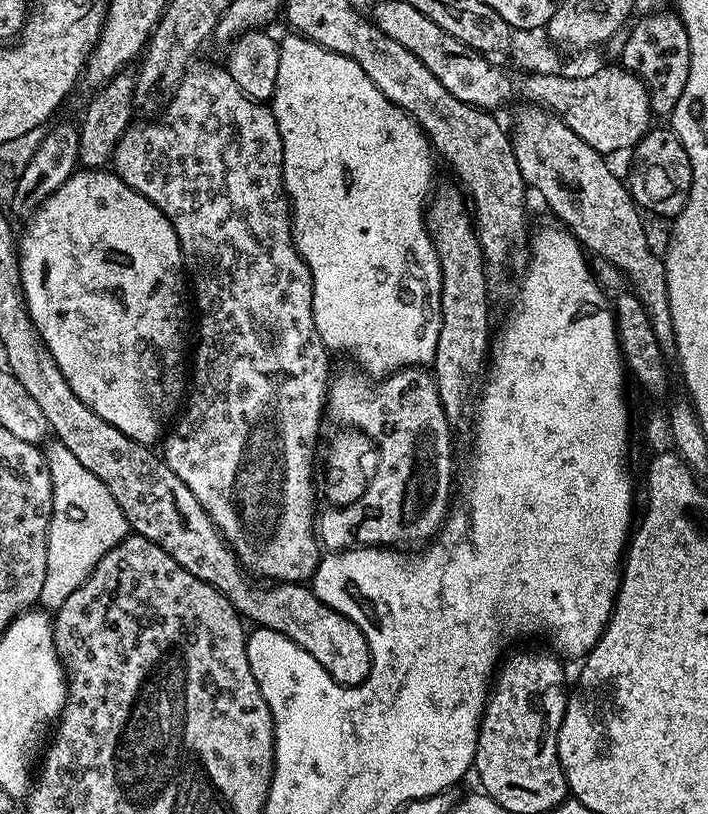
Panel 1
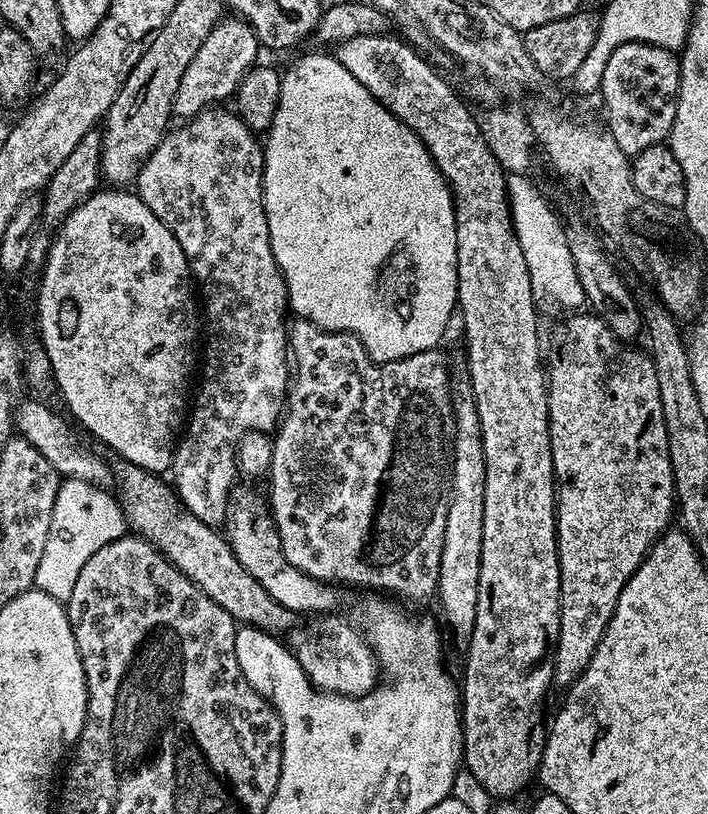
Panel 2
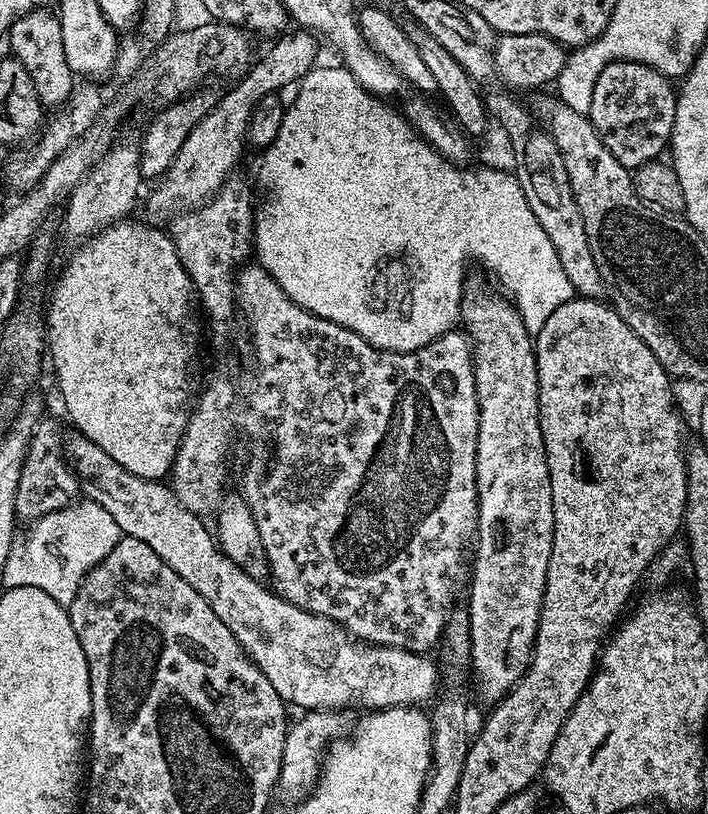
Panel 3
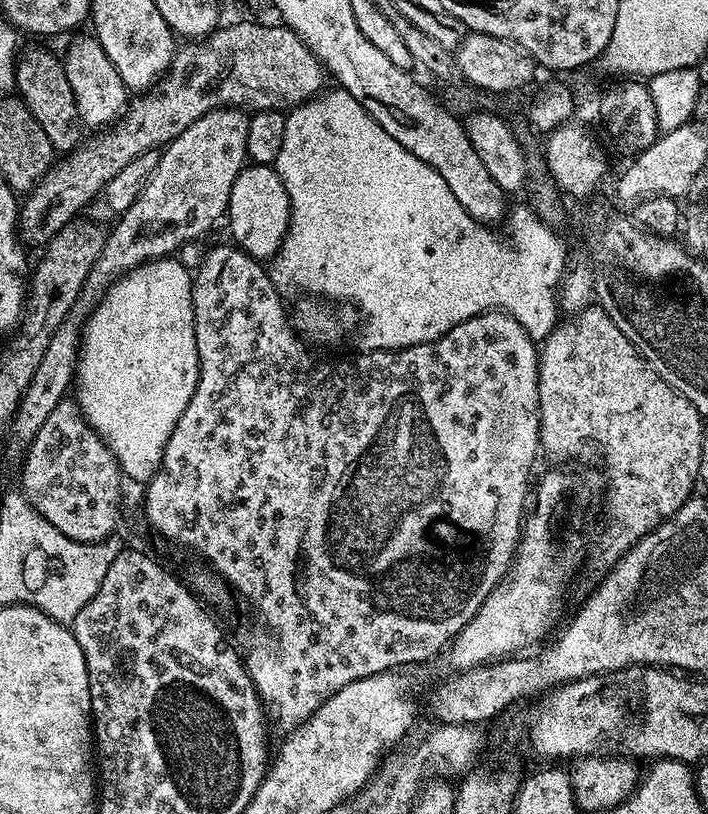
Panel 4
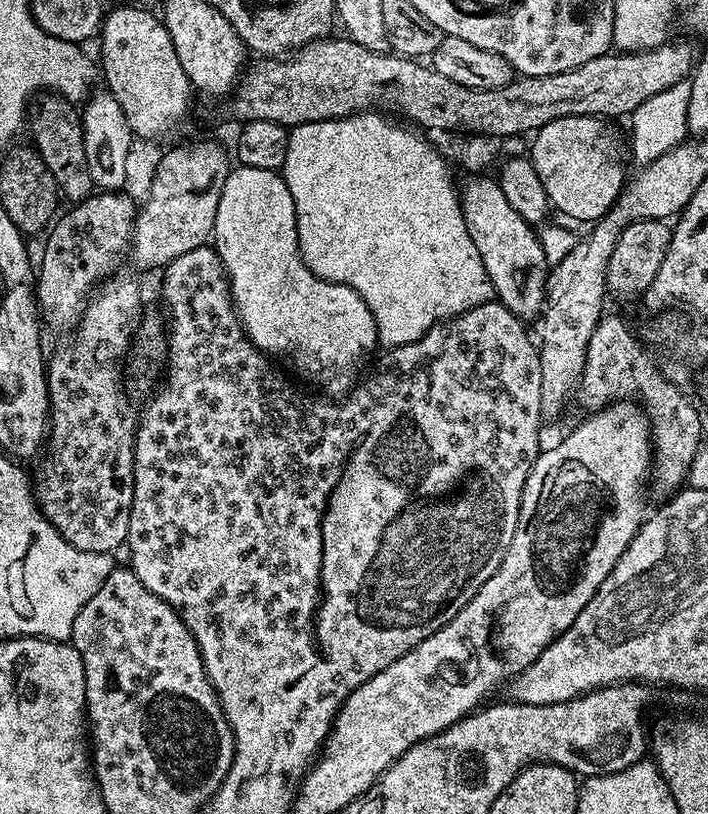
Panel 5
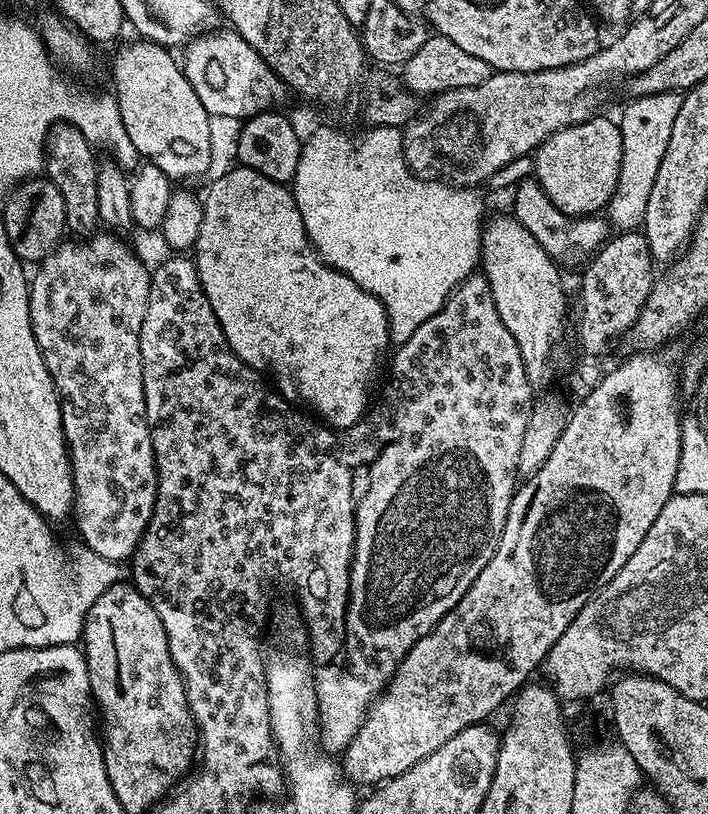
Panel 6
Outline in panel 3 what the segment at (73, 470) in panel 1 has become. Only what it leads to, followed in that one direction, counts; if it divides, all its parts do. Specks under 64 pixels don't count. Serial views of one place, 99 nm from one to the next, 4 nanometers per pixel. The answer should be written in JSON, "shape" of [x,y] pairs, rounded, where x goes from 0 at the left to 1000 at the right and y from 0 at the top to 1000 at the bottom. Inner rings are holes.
{"shape":[[[123,612],[65,631],[58,639],[49,640],[44,649],[40,665],[35,668],[24,667],[11,682],[3,700],[4,721],[48,720],[54,725],[65,725],[76,740],[92,744],[105,740],[126,703],[138,695],[138,690],[144,690],[144,686],[150,686],[150,681],[155,681],[155,676],[161,676],[161,671],[167,671],[172,657],[161,635]]]}

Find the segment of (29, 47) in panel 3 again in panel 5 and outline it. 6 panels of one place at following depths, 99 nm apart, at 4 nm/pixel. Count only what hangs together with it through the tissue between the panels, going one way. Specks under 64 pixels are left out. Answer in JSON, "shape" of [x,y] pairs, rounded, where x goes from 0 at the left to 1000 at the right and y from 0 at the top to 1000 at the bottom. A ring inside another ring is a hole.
{"shape":[[[56,115],[44,124],[37,139],[37,152],[45,156],[45,172],[51,187],[65,199],[65,209],[76,214],[83,240],[96,248],[112,248],[131,240],[133,227],[121,204],[119,150],[116,138],[103,124],[83,115]]]}

